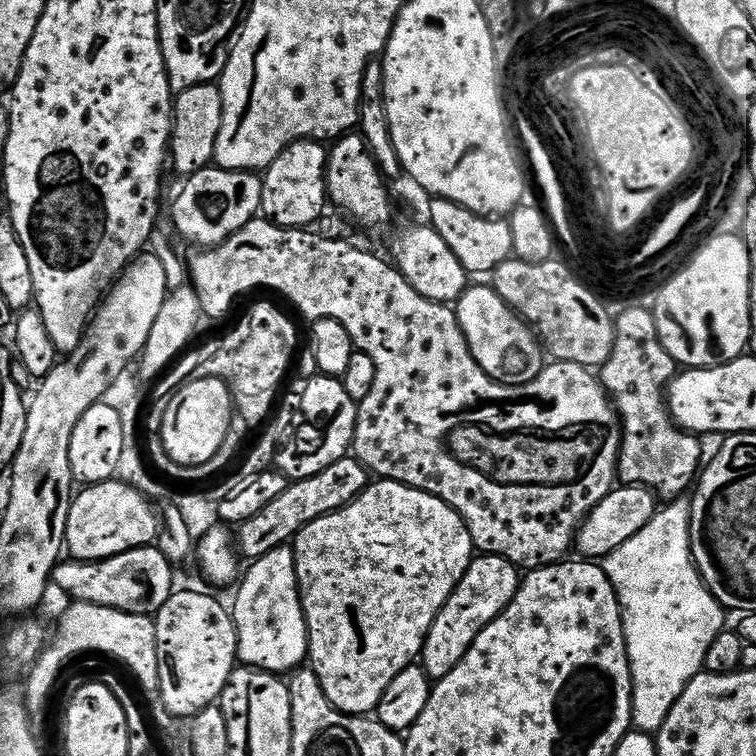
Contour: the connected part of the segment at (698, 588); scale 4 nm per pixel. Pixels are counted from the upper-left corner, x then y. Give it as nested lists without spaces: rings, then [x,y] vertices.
[[[677,498],[661,507],[630,542],[622,542],[618,550],[605,556],[602,567],[606,578],[616,591],[620,603],[620,617],[624,623],[624,637],[628,647],[628,661],[632,671],[632,722],[637,732],[659,733],[674,702],[682,698],[686,686],[705,671],[706,654],[714,646],[714,638],[725,631],[726,610],[710,594],[692,561],[690,546],[690,514],[692,505],[687,499]]]

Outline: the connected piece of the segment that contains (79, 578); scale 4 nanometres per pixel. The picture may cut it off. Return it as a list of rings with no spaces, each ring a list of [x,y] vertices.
[[[156,546],[135,548],[112,559],[96,562],[66,560],[53,571],[53,583],[60,586],[75,603],[116,609],[119,612],[134,613],[138,616],[155,615],[174,591],[172,566],[165,560]]]

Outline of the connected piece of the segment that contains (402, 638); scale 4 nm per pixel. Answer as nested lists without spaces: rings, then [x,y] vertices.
[[[377,479],[375,482],[369,483],[365,492],[345,508],[339,508],[337,512],[331,512],[329,516],[310,522],[303,528],[296,535],[294,551],[296,553],[296,577],[300,587],[300,601],[304,607],[304,617],[308,627],[310,666],[316,671],[316,677],[322,686],[324,696],[335,708],[345,716],[367,717],[369,714],[375,713],[376,708],[382,702],[382,694],[386,694],[390,682],[394,682],[394,678],[398,678],[398,674],[402,674],[402,670],[411,668],[417,663],[418,657],[423,653],[426,638],[430,634],[430,626],[434,626],[434,618],[438,618],[442,606],[446,606],[450,594],[454,594],[458,582],[462,582],[466,570],[472,564],[474,549],[468,528],[464,524],[464,519],[449,504],[442,502],[429,492],[423,492],[393,480]]]

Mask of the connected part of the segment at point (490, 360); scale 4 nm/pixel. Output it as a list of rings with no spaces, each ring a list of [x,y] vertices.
[[[468,287],[456,301],[454,311],[468,343],[470,354],[480,367],[480,371],[488,376],[489,381],[496,383],[497,380],[500,384],[523,386],[538,378],[541,368],[546,364],[541,345],[532,329],[513,312],[512,308],[496,293],[495,288]]]

